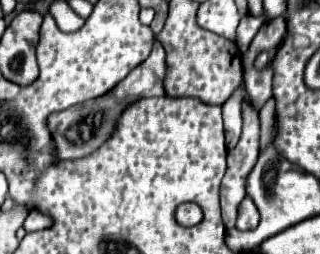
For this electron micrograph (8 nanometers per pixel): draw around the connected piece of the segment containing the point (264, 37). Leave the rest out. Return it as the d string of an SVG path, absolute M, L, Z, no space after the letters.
M276 17L276 19L266 21L266 23L260 27L260 31L256 33L254 41L250 43L250 49L242 55L244 71L248 71L248 69L254 67L254 61L256 61L256 57L258 57L262 51L276 49L276 45L284 39L284 35L286 35L284 17Z

